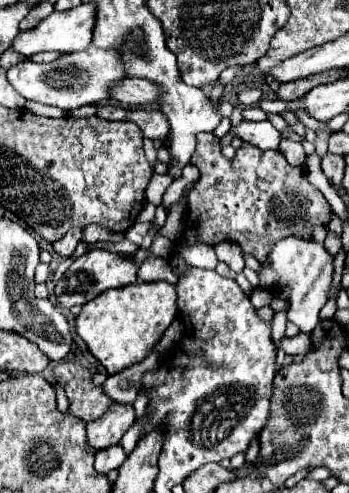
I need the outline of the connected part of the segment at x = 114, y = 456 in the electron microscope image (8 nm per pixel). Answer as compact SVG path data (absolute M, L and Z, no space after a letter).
M113 445L113 447L109 447L109 449L97 453L97 457L95 457L95 469L97 469L97 473L107 475L109 471L121 467L123 461L125 461L123 449L121 449L119 445Z

